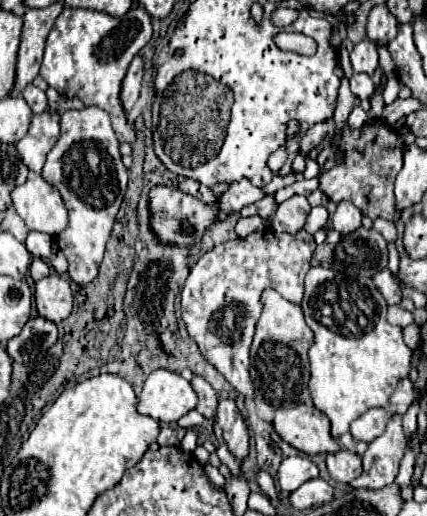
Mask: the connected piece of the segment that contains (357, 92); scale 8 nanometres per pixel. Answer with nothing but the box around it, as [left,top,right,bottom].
[351,73,375,103]

